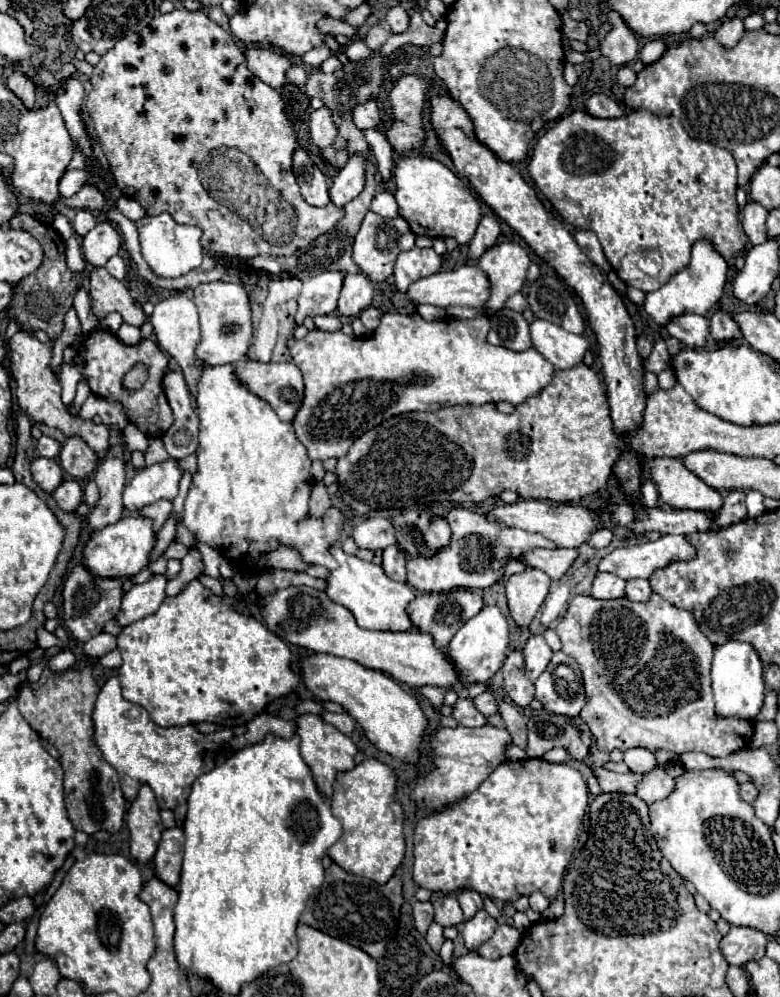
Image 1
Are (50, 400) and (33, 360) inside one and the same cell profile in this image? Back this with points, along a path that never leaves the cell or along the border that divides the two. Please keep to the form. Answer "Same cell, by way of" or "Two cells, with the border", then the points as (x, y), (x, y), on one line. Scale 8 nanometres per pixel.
Same cell, by way of (40, 383)

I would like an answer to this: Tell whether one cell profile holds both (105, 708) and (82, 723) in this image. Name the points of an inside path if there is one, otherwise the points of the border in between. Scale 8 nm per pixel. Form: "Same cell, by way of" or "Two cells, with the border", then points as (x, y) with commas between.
Two cells, with the border (101, 688), (95, 703), (94, 713), (92, 714), (94, 740), (102, 751), (106, 762), (118, 773), (123, 792)

